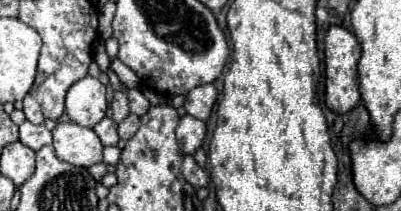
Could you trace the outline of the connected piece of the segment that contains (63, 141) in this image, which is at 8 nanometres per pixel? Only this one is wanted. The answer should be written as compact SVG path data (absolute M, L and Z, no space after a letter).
M74 121L58 123L52 131L54 149L58 159L76 167L90 167L102 161L102 143L96 133Z

